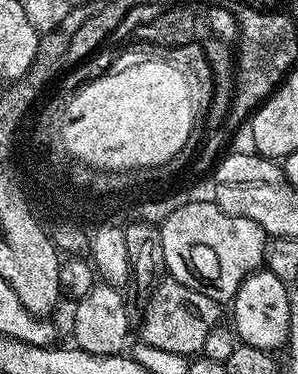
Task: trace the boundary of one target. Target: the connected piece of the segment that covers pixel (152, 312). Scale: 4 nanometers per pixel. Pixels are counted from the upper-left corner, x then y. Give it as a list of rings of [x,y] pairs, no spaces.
[[[171,277],[157,282],[156,290],[146,300],[145,307],[148,308],[144,311],[144,325],[140,329],[139,338],[156,349],[167,349],[170,353],[178,353],[185,357],[195,356],[207,348],[214,335],[212,330],[220,323],[220,311],[222,311],[221,304],[206,297],[206,293],[198,293],[198,289],[190,289]]]

